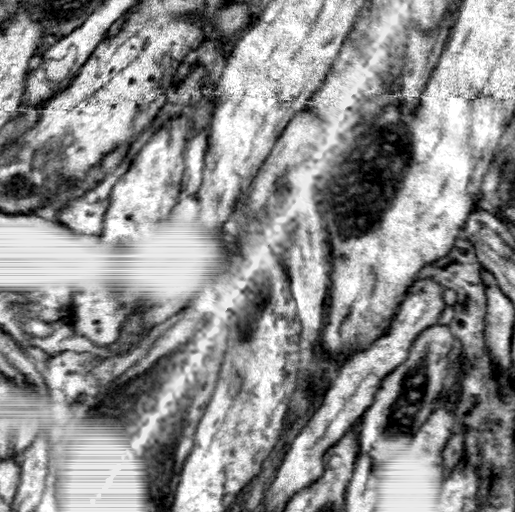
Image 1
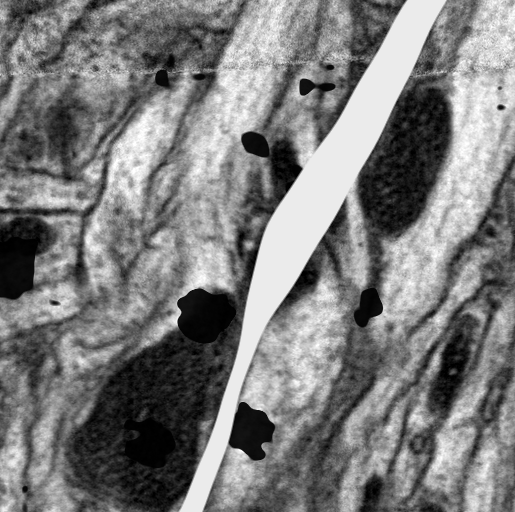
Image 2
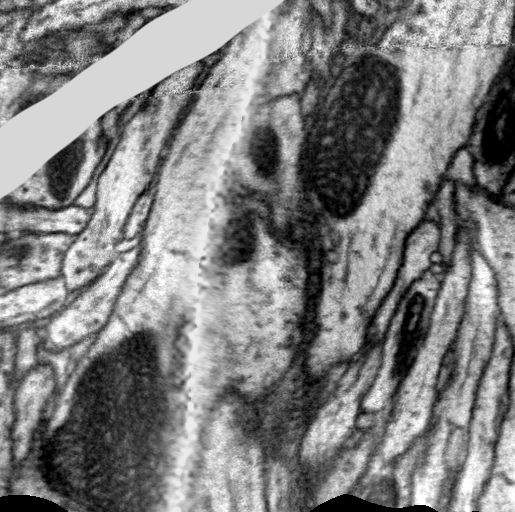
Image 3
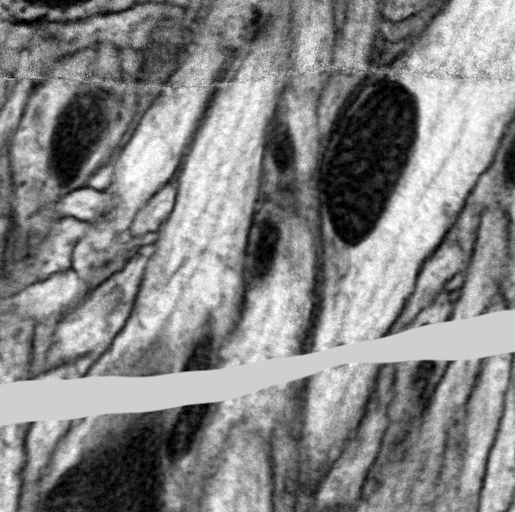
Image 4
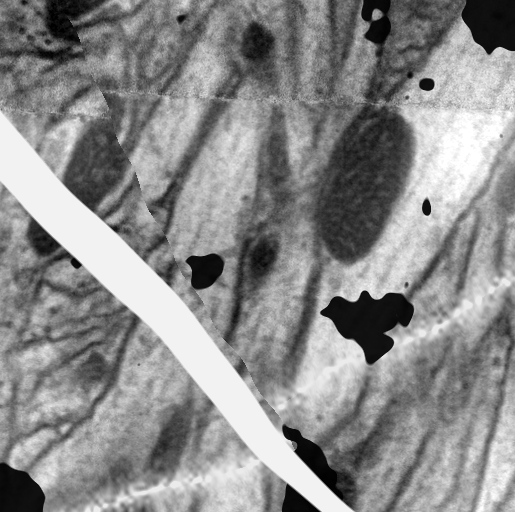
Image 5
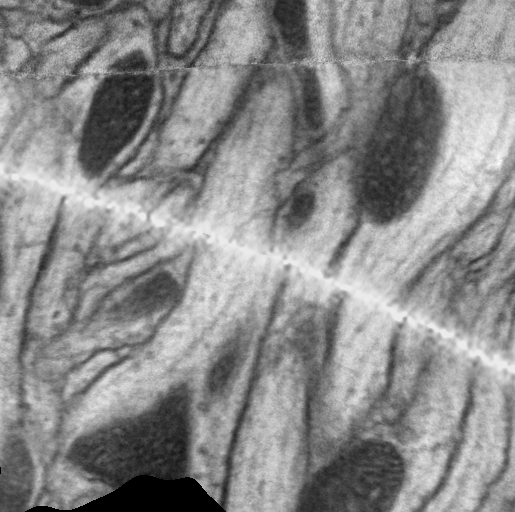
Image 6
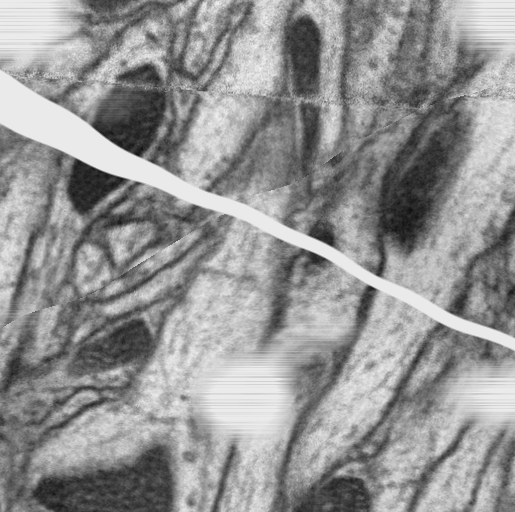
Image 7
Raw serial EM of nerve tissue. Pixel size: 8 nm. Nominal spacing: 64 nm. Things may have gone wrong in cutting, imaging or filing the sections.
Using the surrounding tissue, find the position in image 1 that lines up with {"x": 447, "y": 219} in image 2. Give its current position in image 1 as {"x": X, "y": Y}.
{"x": 408, "y": 244}

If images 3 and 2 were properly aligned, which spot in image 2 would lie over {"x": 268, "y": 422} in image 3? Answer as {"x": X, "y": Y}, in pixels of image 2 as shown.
{"x": 317, "y": 435}

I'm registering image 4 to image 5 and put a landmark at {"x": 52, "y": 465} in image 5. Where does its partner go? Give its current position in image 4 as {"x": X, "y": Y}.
{"x": 73, "y": 443}

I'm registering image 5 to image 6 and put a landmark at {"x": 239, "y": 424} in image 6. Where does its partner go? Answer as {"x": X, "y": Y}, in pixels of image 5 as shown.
{"x": 196, "y": 500}

